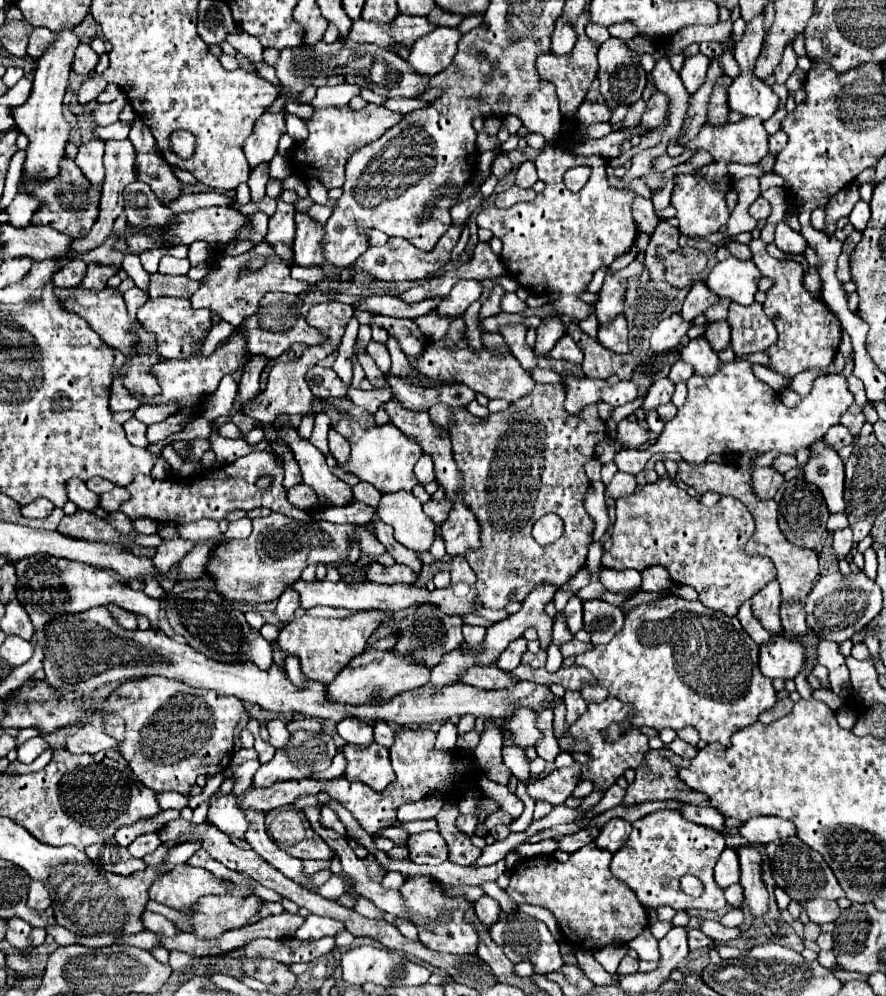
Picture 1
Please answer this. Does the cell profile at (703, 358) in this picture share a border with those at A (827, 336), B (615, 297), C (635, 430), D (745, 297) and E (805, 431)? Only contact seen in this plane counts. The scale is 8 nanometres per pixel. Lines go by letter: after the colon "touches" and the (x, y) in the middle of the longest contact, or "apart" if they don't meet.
A: apart
B: apart
C: apart
D: apart
E: touches (710, 374)

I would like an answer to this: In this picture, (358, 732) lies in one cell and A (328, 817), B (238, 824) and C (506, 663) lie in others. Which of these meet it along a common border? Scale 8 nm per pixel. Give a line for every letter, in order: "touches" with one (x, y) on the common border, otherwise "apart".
A: apart
B: apart
C: apart

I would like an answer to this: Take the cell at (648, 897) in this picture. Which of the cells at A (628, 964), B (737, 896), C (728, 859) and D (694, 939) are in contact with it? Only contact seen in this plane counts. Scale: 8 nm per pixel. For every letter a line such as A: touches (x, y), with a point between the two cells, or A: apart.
A: apart
B: touches (724, 897)
C: touches (714, 868)
D: apart

